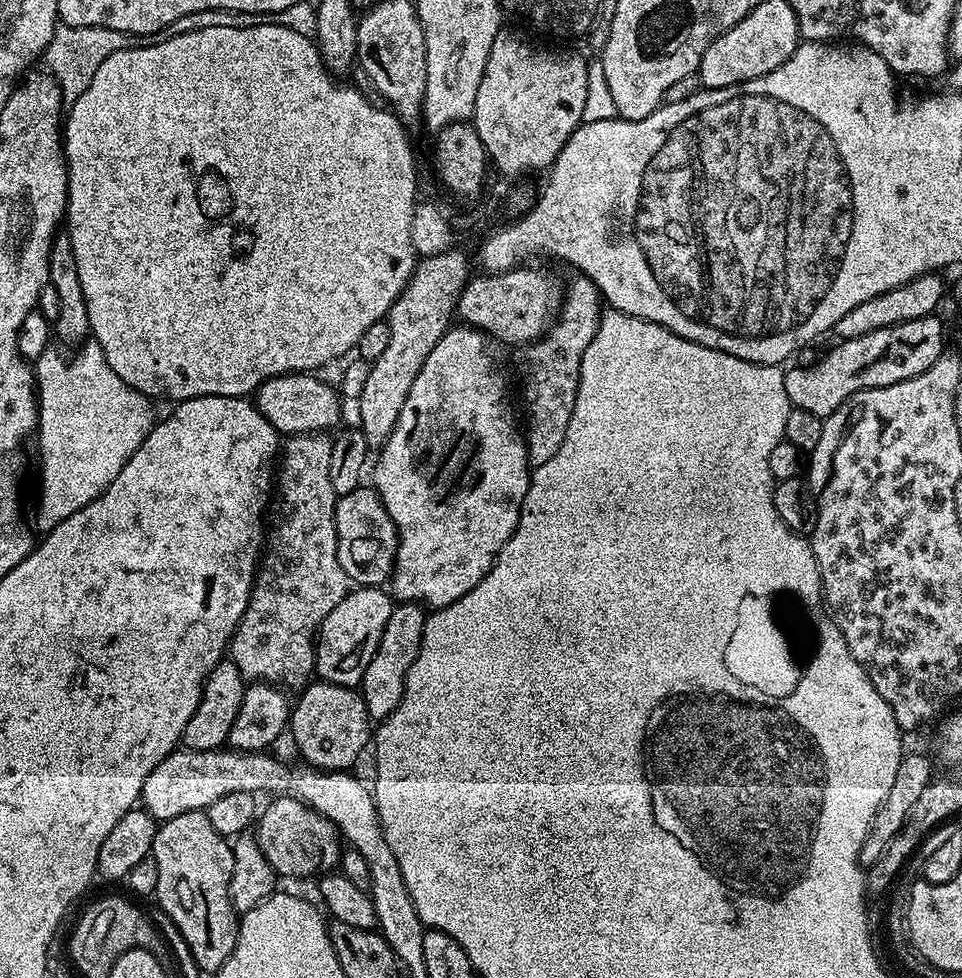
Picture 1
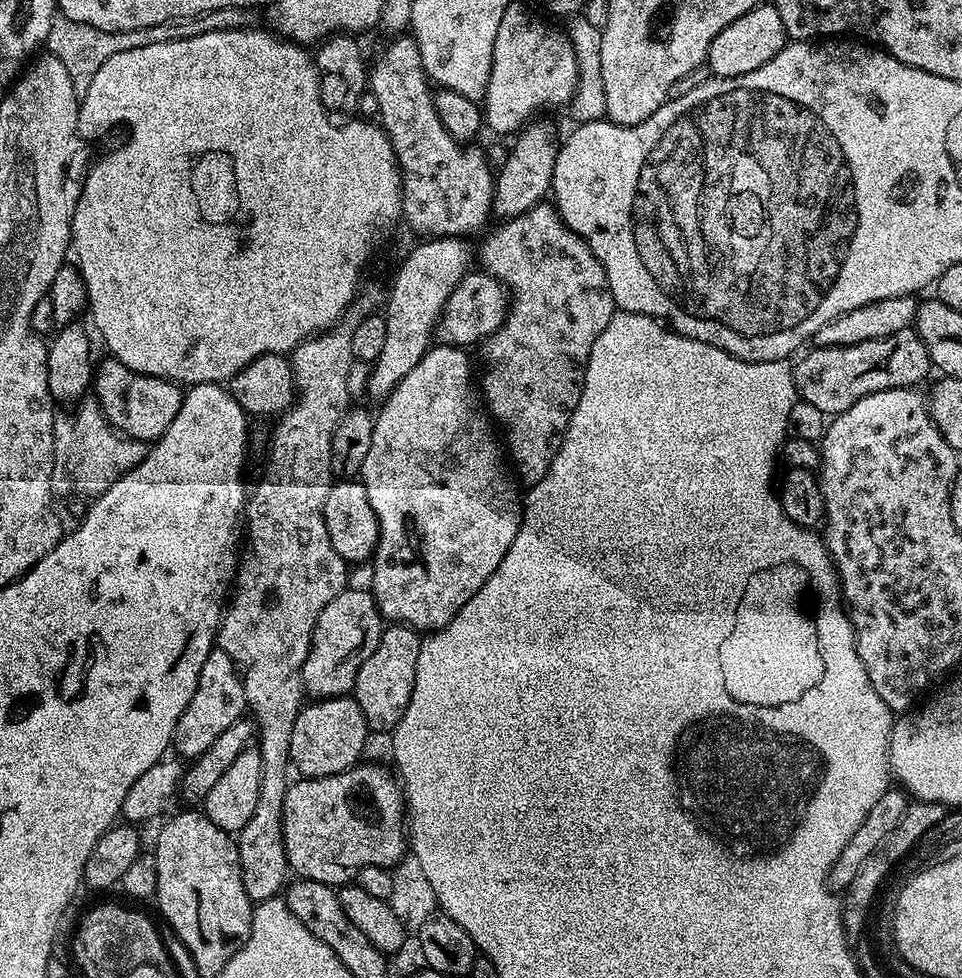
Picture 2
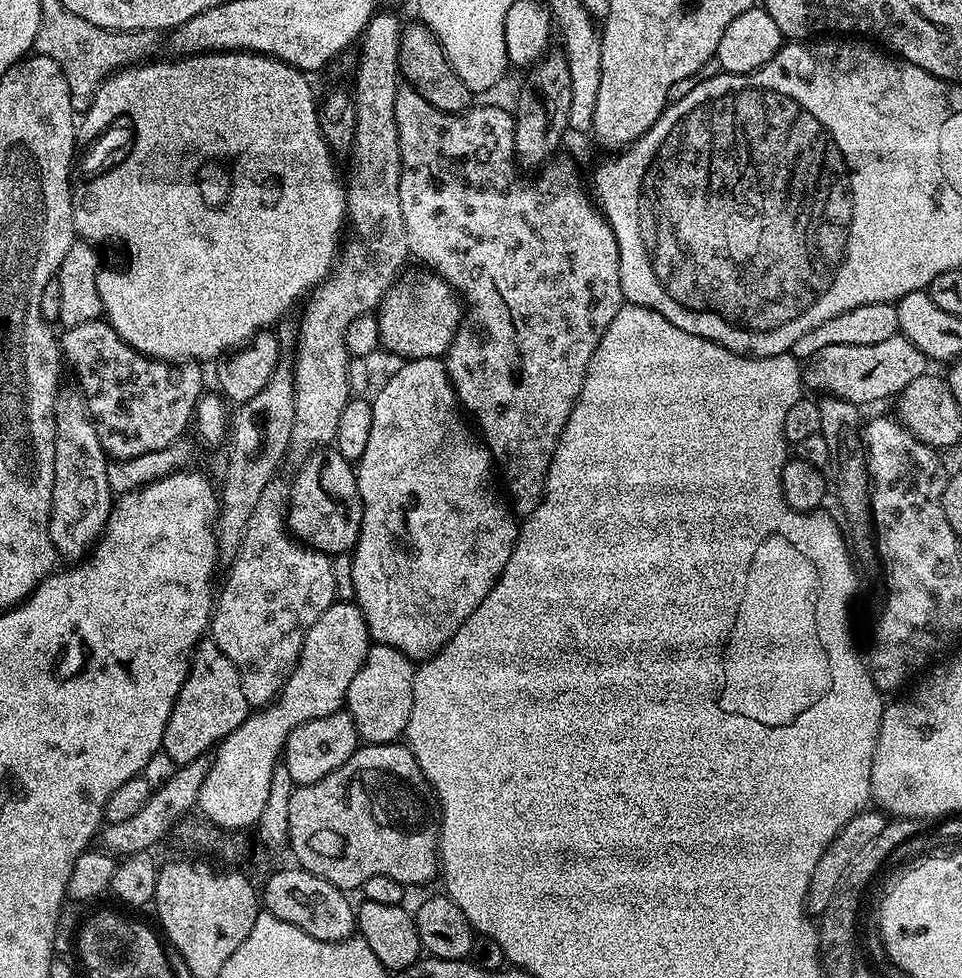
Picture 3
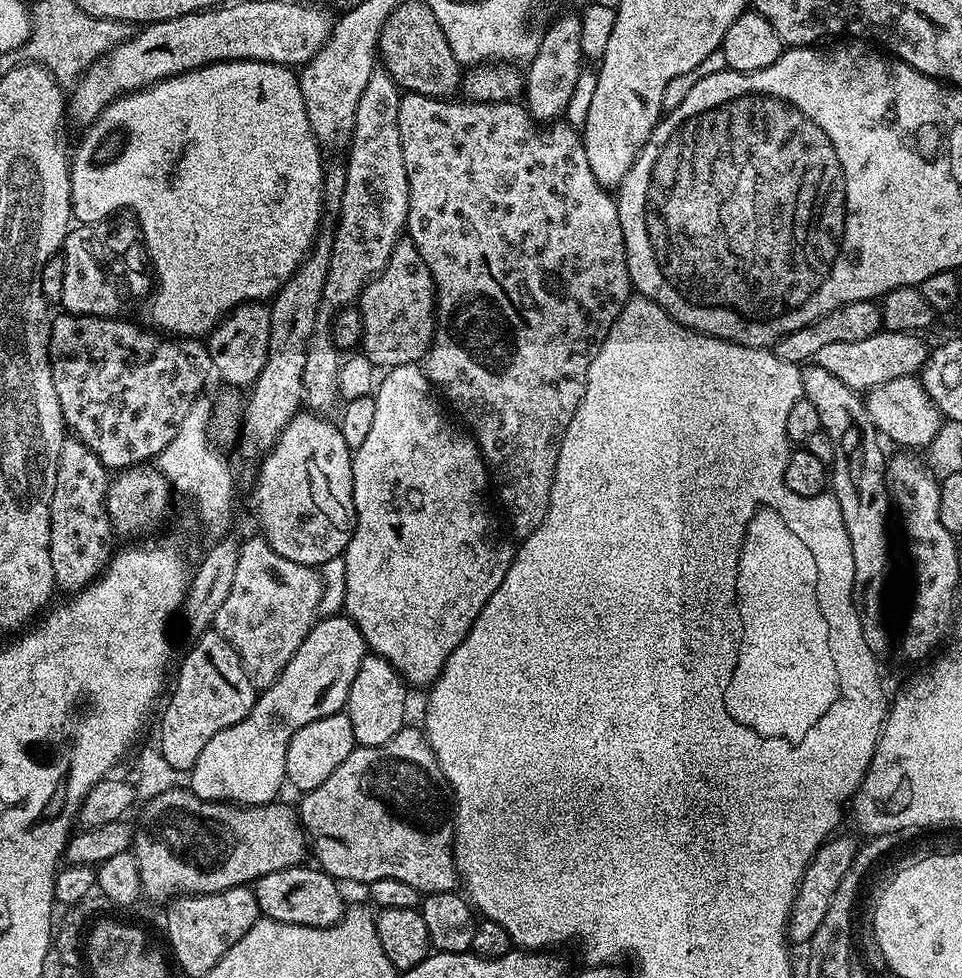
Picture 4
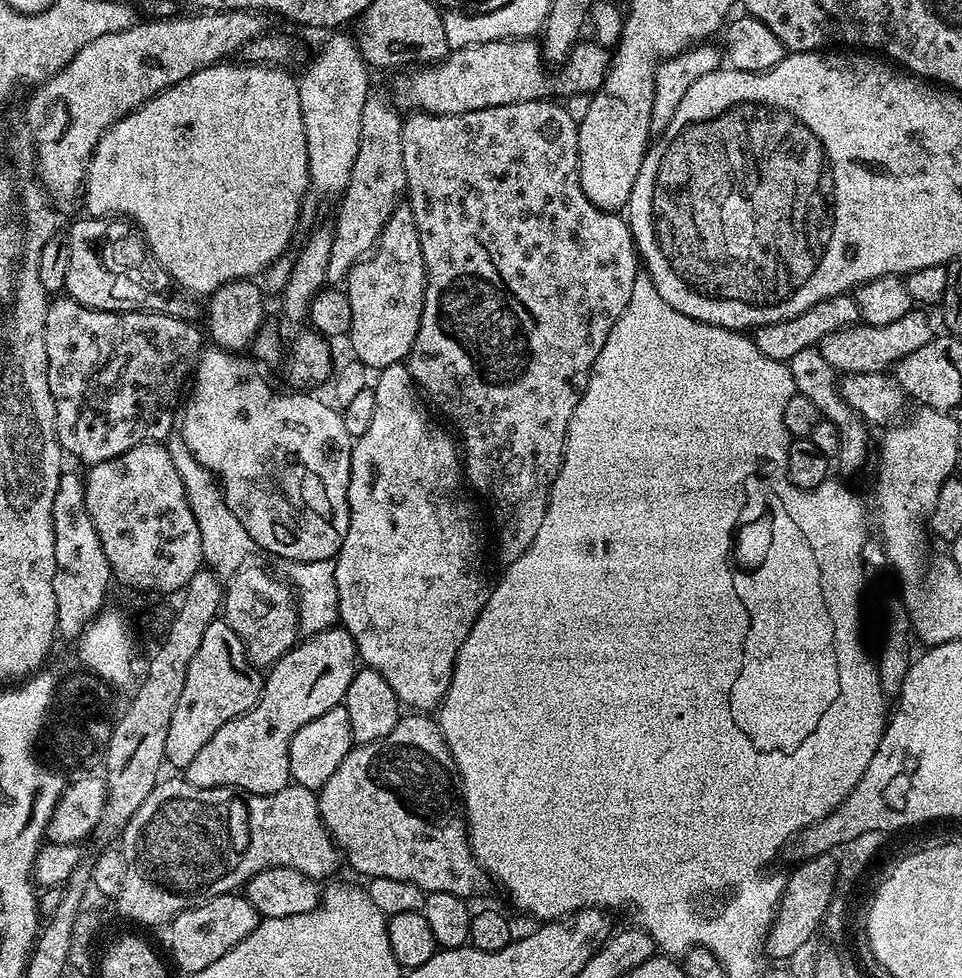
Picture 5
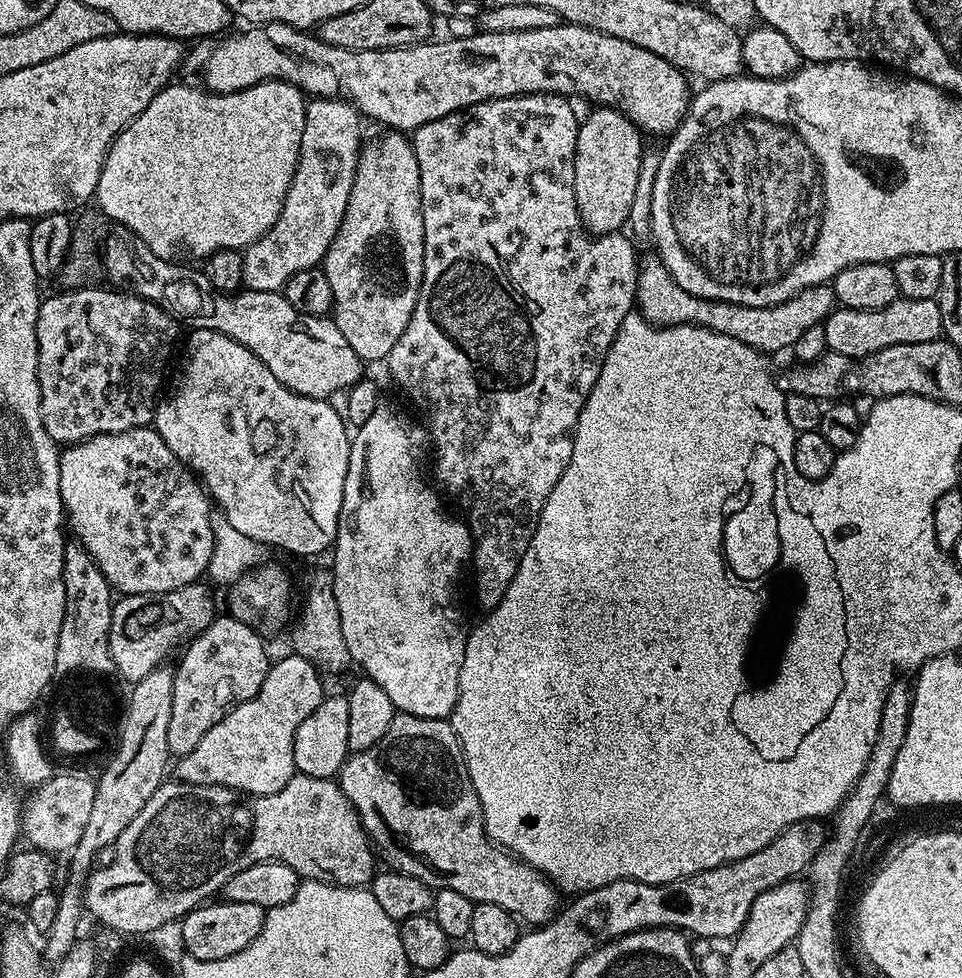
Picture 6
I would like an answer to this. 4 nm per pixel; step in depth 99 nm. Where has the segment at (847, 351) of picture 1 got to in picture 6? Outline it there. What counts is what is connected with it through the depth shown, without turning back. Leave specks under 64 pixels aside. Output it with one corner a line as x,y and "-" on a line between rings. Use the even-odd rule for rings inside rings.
898,298
890,302
890,306
882,306
878,310
837,307
824,319
822,327
826,334
827,351
837,352
849,358
869,356
878,350
886,350
886,346
938,340
944,330
939,303
926,298

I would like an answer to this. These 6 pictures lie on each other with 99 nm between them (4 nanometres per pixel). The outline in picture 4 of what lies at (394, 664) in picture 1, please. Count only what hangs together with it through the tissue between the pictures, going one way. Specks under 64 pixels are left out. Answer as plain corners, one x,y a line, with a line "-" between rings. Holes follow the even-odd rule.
375,654
364,655
358,666
358,674
354,674
354,683
350,685
346,705
350,726
354,726
354,738
359,747
382,746
382,742
390,742
394,734
406,727
407,690
404,677
389,660

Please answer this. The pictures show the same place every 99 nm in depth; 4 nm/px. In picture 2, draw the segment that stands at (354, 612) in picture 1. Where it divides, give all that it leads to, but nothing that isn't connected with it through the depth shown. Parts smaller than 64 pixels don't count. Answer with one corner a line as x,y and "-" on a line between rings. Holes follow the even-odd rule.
347,587
318,614
308,657
302,670
304,691
316,700
329,700
349,695
355,689
362,662
374,654
380,641
382,617
371,591
363,592

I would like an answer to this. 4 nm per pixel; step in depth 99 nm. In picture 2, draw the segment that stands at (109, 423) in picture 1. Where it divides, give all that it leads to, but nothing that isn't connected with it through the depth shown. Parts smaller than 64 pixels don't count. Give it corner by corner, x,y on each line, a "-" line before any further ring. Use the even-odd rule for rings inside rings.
84,398
79,401
78,407
80,409
73,416
60,414
56,417
56,464
52,468
52,491
57,497
77,492
80,496
95,498
114,486
114,482
121,480
130,470
134,470
134,466
141,464
146,458
149,445
143,440
132,440
117,432
105,420
99,400

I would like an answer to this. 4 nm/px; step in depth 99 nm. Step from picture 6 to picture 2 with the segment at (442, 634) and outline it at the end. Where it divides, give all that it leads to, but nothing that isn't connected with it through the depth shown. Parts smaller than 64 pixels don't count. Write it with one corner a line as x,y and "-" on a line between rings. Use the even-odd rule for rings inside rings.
447,346
429,348
422,362
418,362
418,366
414,366
414,370
410,370
410,374
406,374
406,378
402,378
402,382
389,394
388,399
383,401
379,407
380,413
378,411
375,413
374,438
370,438
370,450
366,454
366,462
362,462
359,475
366,490
366,498
370,498
370,506
374,506
374,514
378,518
380,527
376,551
370,561
372,597
376,599
378,610
385,621
404,624
408,628
416,629
420,634
431,634
444,628
454,618
454,614
458,614
462,606
466,606
466,602
474,598
477,590
494,574
494,570
498,570
502,558
506,558
506,550
510,550
510,542
514,542
514,534
518,534
520,529
522,496
521,493
516,493
517,481
510,475
505,449
498,436
496,441
496,436
492,433
494,424
489,413
482,407
482,396
478,391
477,381
476,384
472,381
468,354
463,348

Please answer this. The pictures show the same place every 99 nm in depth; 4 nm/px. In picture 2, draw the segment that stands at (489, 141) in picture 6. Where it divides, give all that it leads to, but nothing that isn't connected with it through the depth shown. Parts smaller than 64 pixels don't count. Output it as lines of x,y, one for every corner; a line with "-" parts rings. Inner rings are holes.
400,34
392,40
384,48
384,53
376,60
376,65
373,63
370,68
370,92
371,95
376,95
376,108
380,111
378,117
379,123
384,129
384,133
388,135
388,141
392,144
392,153
396,155
396,163
400,169
400,206
402,209
403,223
408,223
416,232
421,232
421,237
424,238
441,238
443,236
458,236
461,238
471,237
471,232
476,232
484,223
487,222
488,216
493,215
492,210
492,189
494,185
493,169
488,169
488,160
484,157
484,152
480,148
472,148
476,146
465,146
463,143
457,142
454,137
446,130
446,126
442,126
442,122
438,118
438,110
434,103
433,93
428,93
430,89
430,81
428,75
424,72
422,66
422,54
418,50
415,39
408,34
-
551,203
536,204
526,210
526,214
497,225
478,248
478,260
484,263
481,264
483,271
504,285
510,299
502,326
478,348
484,363
482,400
495,423
504,427
503,439
515,475
531,486
548,476
570,426
570,418
576,412
578,398
582,398
584,368
588,365
590,350
618,309
606,282
606,270
602,270
585,240
564,225
564,219

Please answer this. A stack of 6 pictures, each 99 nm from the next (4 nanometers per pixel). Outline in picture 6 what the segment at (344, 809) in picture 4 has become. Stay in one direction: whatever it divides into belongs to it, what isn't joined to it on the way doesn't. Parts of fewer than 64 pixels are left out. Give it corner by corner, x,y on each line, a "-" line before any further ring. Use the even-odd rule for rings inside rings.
405,712
397,714
390,722
390,730
386,730
386,734
382,734
382,738
377,744
370,746
370,750
353,752
349,755
348,759
344,762
344,767
338,773
338,783
340,789
346,794
346,798
352,803
353,808
355,808
357,814
360,816
360,824
364,827
365,832
367,832
375,851
383,859
384,856
388,859
387,867
389,869
410,874
414,878
426,882
428,887
433,890
441,888
458,890
458,894
464,895
465,898
470,898
473,904
502,906
502,910
511,912
513,916
519,918
525,925
528,923
528,926
546,925
557,916
562,901
560,901
561,893
558,891
556,885
544,873
539,872
534,866
530,866
527,862
521,860
519,856
513,856
511,852
501,848
499,844
493,844
492,839
485,834
482,806
478,802
478,794
474,790
474,782
470,782
470,774
466,766
464,751
460,749
460,739
457,738
456,731
452,729
451,723
448,720
418,718

